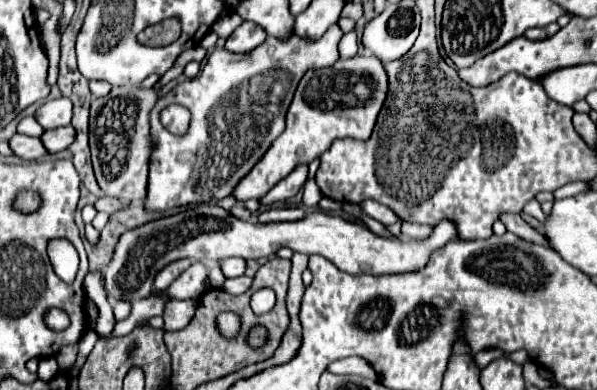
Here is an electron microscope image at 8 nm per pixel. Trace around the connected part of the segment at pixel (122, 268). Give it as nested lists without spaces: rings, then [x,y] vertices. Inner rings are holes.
[[[195,205],[187,211],[181,211],[173,217],[151,221],[143,227],[127,231],[121,235],[115,255],[105,269],[105,289],[115,299],[143,299],[153,289],[153,277],[161,271],[163,265],[177,259],[223,259],[223,257],[241,257],[241,259],[259,259],[273,257],[281,247],[299,251],[305,255],[321,255],[329,259],[337,269],[353,275],[389,275],[389,273],[409,273],[421,269],[429,255],[443,247],[451,237],[455,237],[455,225],[451,221],[441,221],[429,237],[425,239],[389,239],[379,237],[369,231],[365,225],[347,221],[339,215],[329,215],[323,211],[313,211],[305,219],[291,223],[249,223],[231,217],[225,209],[217,205]]]

